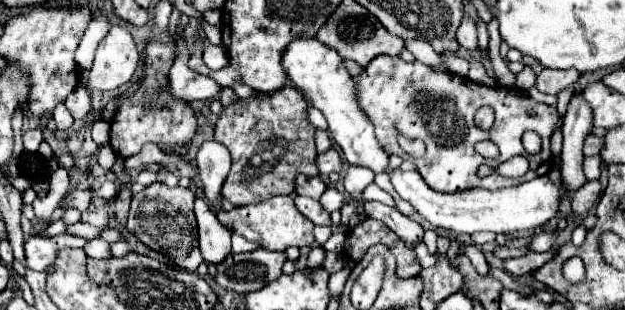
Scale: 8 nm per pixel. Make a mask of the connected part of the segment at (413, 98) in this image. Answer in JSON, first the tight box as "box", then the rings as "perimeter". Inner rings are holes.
{"box":[353,56,557,192],"perimeter":[[[377,56],[373,58],[359,76],[353,76],[355,82],[355,96],[365,112],[365,116],[375,126],[375,136],[381,148],[393,156],[401,156],[403,160],[411,160],[417,172],[423,176],[425,184],[437,192],[459,192],[467,188],[487,188],[499,190],[507,186],[517,186],[521,182],[533,180],[535,176],[543,176],[553,166],[553,156],[549,150],[549,136],[557,126],[557,110],[551,110],[547,104],[539,104],[533,98],[523,98],[513,90],[505,88],[487,88],[471,82],[469,78],[425,66],[419,60],[406,62],[397,56]],[[489,106],[495,112],[495,122],[489,130],[483,130],[475,124],[475,114],[479,108]],[[527,130],[535,130],[541,140],[543,148],[539,154],[531,156],[525,152],[521,144],[521,136]],[[397,136],[405,138],[421,138],[427,146],[423,158],[411,158],[401,150],[397,144]],[[481,140],[493,142],[501,156],[497,160],[485,160],[475,152],[475,144]],[[515,154],[523,154],[529,160],[529,170],[521,178],[503,178],[499,174],[491,174],[483,180],[477,178],[477,168],[481,164],[491,164],[493,168]]]}

